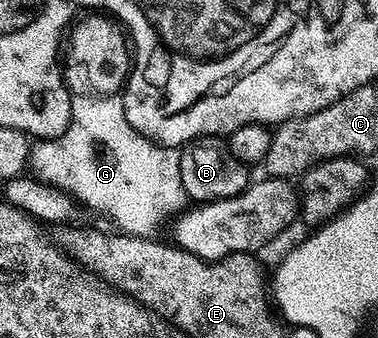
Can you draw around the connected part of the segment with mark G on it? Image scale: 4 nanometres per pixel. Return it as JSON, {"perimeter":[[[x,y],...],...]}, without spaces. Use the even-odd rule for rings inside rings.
{"perimeter":[[[72,98],[69,103],[69,126],[58,138],[38,141],[31,150],[31,164],[42,182],[68,191],[90,211],[98,210],[117,221],[116,229],[127,234],[152,235],[153,229],[167,218],[172,219],[187,206],[183,180],[179,172],[181,156],[176,146],[163,146],[140,134],[127,120],[122,101],[118,98],[106,103],[87,98]]]}

